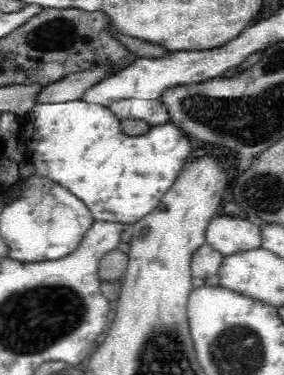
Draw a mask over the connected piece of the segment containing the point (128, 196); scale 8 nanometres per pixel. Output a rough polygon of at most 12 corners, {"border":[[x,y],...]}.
{"border":[[34,105],[26,161],[96,221],[134,227],[192,155],[178,125]]}

